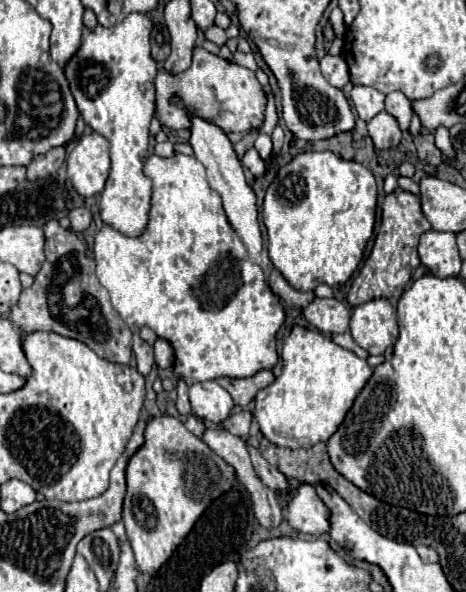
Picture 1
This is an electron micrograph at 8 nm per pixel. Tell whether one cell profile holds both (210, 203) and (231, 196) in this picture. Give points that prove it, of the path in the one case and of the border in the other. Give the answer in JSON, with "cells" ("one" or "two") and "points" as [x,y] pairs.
{"cells":"two","points":[[194,155],[204,165],[209,186],[222,198],[228,223],[236,232],[236,235],[240,237],[242,243],[246,245],[246,249]]}

